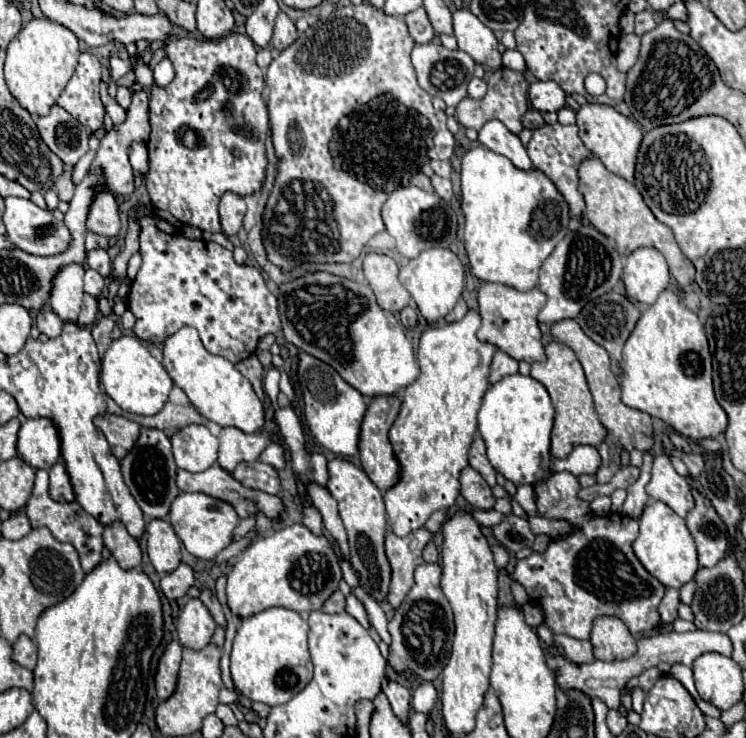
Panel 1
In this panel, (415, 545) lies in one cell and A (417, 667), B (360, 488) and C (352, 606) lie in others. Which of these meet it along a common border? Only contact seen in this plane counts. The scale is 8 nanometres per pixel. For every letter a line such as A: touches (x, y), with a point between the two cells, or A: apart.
A: touches (411, 586)
B: touches (389, 565)
C: apart

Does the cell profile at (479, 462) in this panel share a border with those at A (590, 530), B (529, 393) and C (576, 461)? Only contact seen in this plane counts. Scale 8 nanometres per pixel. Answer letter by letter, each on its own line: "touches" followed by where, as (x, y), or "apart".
A: apart
B: touches (486, 453)
C: apart

